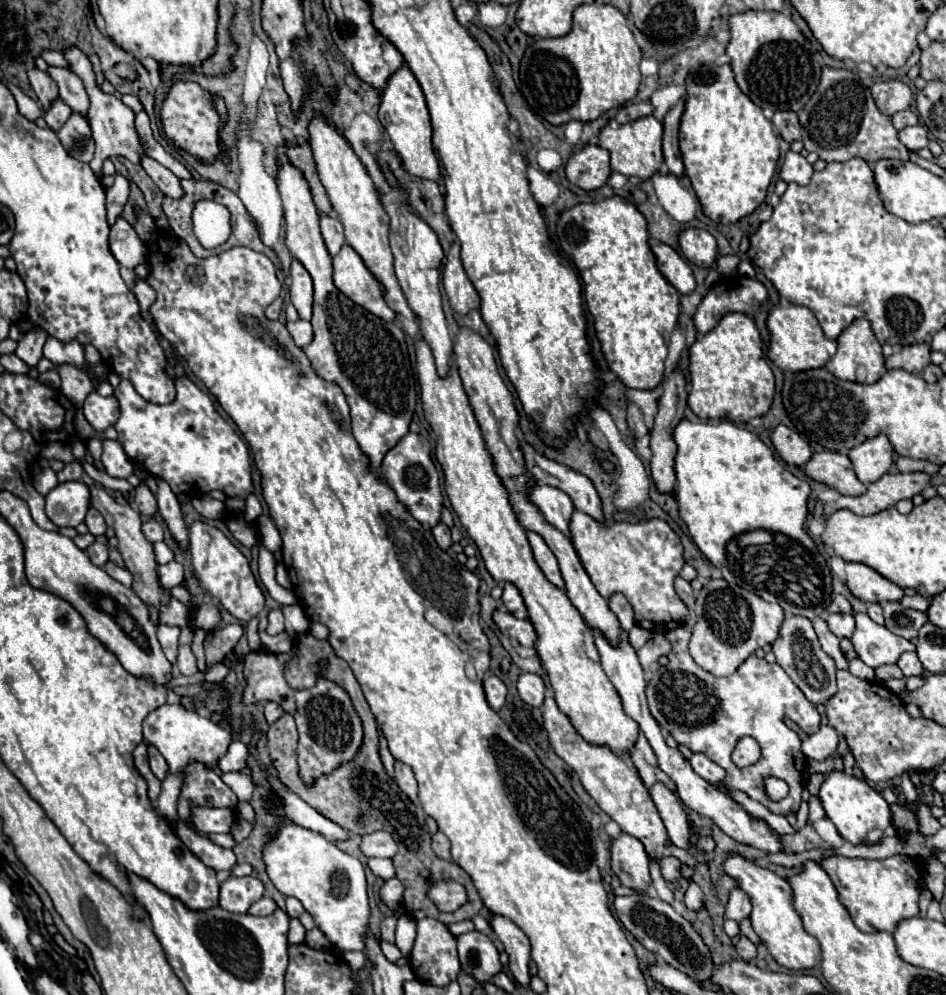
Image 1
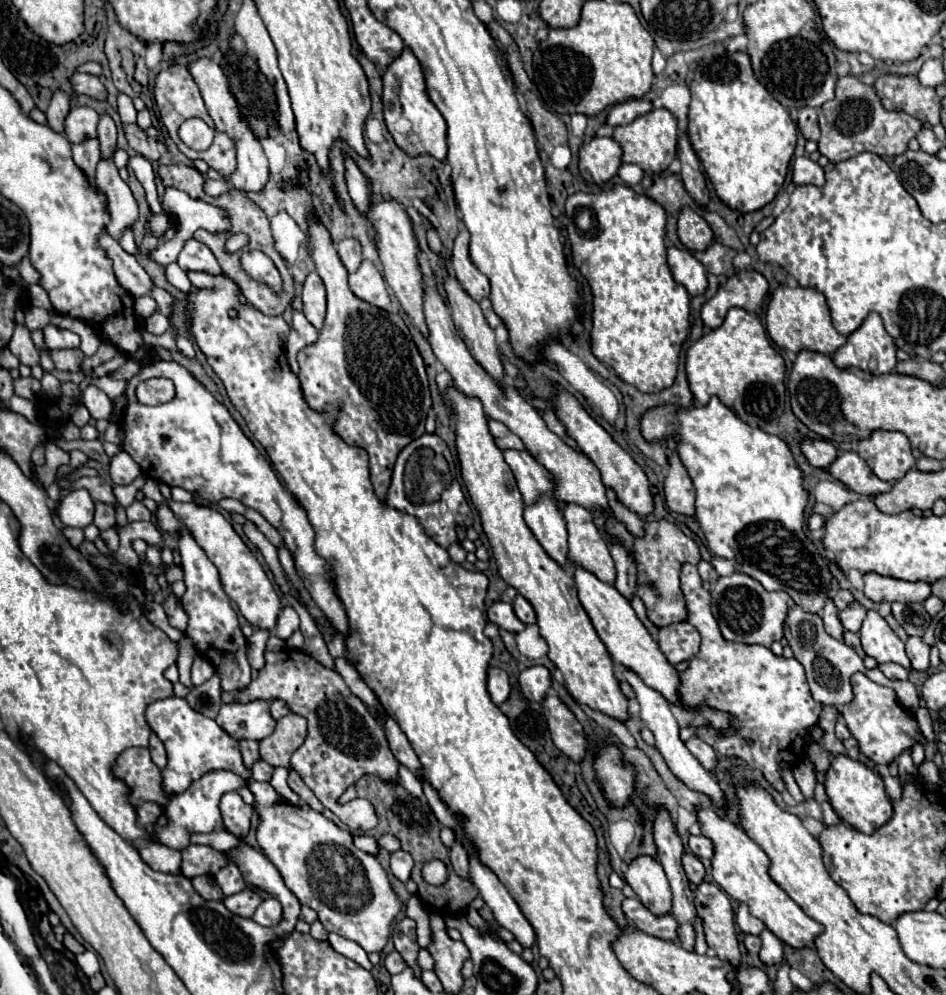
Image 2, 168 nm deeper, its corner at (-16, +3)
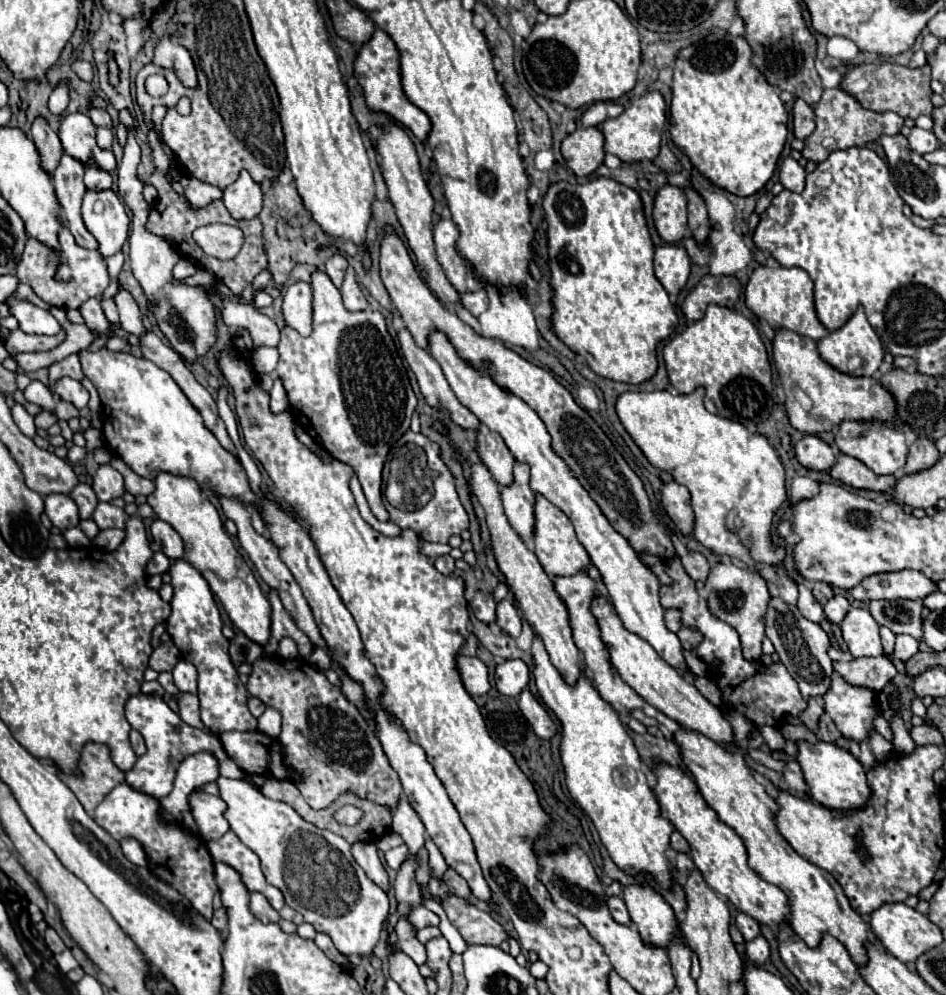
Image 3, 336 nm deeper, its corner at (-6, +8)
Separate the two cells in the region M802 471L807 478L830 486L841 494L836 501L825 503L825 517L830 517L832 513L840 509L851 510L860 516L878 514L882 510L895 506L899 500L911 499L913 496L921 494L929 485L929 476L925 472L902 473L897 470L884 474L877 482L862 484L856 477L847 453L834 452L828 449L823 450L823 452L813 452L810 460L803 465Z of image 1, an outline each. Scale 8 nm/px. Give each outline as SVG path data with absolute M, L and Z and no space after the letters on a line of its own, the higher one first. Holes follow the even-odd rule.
M828 449L813 452L810 460L803 465L802 471L807 478L836 489L841 495L860 496L867 485L856 477L847 453Z
M894 470L884 474L884 476L882 476L882 478L880 478L877 482L867 484L866 492L860 496L841 495L836 499L836 501L832 503L825 503L825 517L830 517L832 513L837 512L840 509L851 510L851 512L860 516L878 514L878 512L882 512L882 510L887 510L887 508L895 506L899 500L907 498L911 499L913 496L921 494L928 485L929 476L925 472L902 473Z

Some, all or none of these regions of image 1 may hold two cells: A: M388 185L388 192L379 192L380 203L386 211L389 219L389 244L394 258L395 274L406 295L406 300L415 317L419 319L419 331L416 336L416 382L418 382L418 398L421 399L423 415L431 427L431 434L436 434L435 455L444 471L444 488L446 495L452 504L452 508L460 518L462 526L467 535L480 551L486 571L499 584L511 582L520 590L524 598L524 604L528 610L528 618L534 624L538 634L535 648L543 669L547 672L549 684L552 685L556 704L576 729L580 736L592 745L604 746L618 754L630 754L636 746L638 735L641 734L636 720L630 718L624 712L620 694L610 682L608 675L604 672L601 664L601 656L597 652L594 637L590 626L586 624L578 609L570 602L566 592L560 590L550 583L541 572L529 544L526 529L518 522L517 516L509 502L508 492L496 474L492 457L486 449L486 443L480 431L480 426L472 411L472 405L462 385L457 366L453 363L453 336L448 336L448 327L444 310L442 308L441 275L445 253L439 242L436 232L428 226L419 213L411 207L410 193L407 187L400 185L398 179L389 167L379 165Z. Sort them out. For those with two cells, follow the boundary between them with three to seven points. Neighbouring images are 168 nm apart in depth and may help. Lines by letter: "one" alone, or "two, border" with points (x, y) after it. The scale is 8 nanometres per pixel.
A: two, border (420, 330), (421, 336), (431, 350), (437, 372), (444, 376), (447, 369), (453, 363)

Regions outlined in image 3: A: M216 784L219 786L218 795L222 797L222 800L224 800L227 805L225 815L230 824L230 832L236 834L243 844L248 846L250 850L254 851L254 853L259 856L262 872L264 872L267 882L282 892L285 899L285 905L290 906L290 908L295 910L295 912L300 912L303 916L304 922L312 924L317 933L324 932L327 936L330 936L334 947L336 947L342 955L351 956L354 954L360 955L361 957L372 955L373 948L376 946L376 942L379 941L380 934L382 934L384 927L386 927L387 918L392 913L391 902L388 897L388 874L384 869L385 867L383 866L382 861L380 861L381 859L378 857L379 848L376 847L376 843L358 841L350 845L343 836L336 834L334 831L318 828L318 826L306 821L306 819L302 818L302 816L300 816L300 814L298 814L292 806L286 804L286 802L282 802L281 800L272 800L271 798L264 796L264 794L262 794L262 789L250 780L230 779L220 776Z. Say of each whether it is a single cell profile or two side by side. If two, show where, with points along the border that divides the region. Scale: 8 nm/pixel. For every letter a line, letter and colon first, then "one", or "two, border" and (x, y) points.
A: two, border (351, 845), (350, 853), (353, 859), (387, 893)

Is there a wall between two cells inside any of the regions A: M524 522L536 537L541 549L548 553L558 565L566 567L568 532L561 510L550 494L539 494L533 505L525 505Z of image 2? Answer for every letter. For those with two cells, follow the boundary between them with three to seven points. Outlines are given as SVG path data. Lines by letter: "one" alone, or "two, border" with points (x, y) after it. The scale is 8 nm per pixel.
A: one

